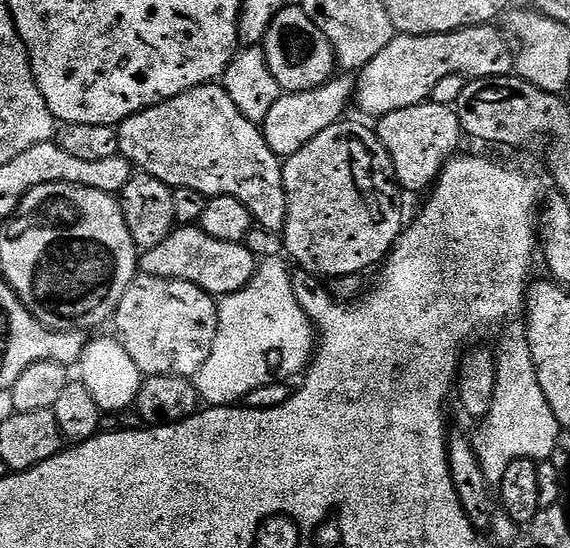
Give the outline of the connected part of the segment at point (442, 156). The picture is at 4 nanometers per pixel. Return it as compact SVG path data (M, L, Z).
M431 100L422 102L419 106L390 112L375 123L374 129L390 156L401 191L427 191L440 177L446 163L459 151L456 149L460 146L460 138L462 139L455 109L451 106L440 106Z

